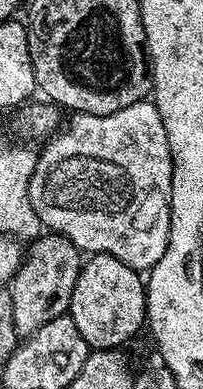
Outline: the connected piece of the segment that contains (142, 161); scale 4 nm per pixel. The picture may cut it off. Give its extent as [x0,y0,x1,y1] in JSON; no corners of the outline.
[30,100,172,272]

